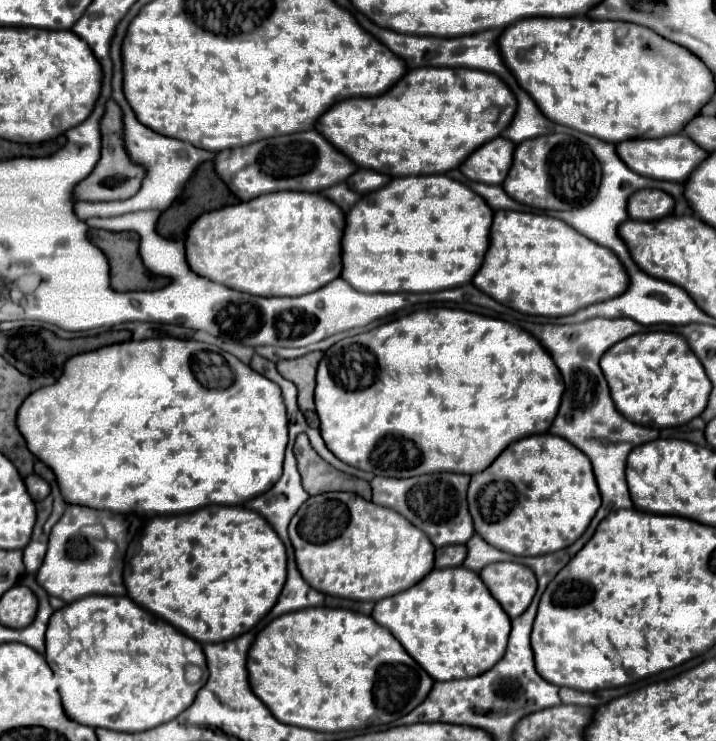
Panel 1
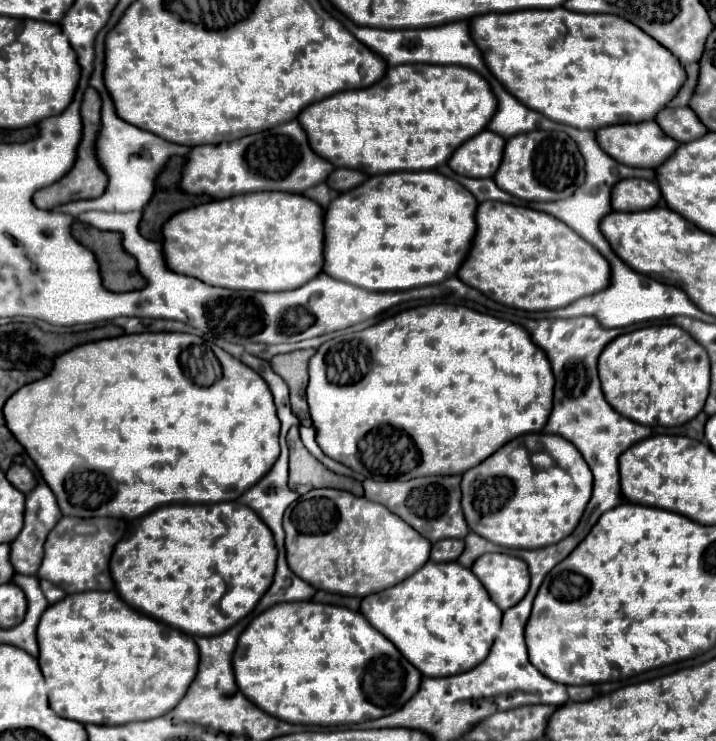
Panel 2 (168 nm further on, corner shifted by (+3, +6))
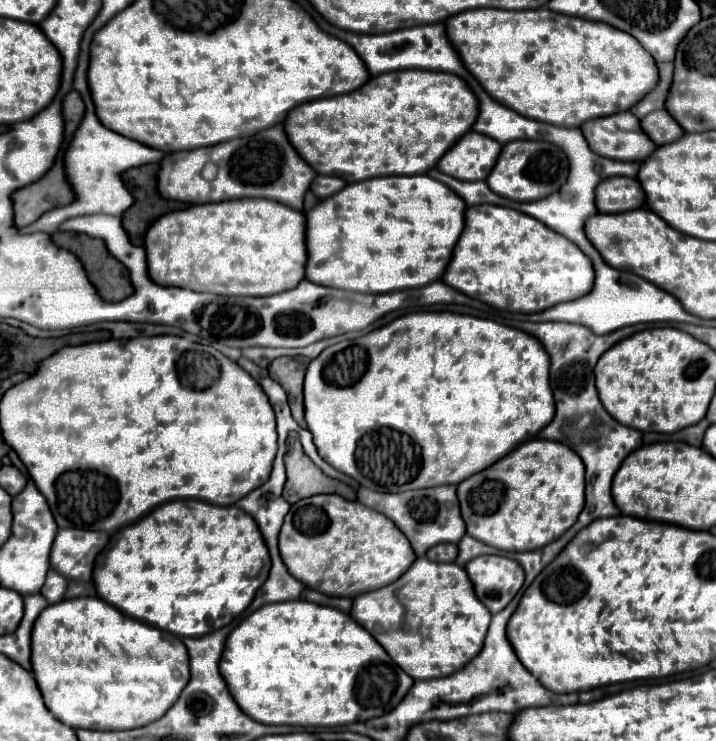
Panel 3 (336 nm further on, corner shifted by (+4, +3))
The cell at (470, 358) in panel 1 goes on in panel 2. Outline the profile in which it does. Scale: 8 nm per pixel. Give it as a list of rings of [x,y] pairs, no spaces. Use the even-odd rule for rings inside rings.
[[[426,304],[426,306],[410,308],[366,330],[336,336],[324,342],[316,350],[316,354],[310,358],[308,372],[310,372],[310,382],[308,382],[306,394],[308,394],[310,418],[316,428],[318,446],[332,460],[378,482],[412,480],[412,478],[430,476],[430,474],[446,474],[446,476],[464,474],[468,468],[492,456],[492,452],[502,448],[508,440],[514,440],[516,436],[522,436],[522,434],[540,432],[552,412],[552,388],[554,388],[552,368],[548,364],[548,356],[544,356],[544,350],[532,344],[530,334],[518,324],[512,324],[512,322],[506,322],[494,316],[486,316],[486,314],[474,312],[464,306],[456,306],[456,304]]]

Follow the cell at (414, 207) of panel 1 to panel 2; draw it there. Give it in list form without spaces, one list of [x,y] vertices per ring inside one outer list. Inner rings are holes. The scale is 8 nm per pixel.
[[[434,170],[370,176],[364,184],[336,196],[324,210],[324,272],[336,280],[376,292],[410,290],[444,282],[454,276],[468,254],[472,236],[476,234],[476,208],[476,198],[464,186]]]

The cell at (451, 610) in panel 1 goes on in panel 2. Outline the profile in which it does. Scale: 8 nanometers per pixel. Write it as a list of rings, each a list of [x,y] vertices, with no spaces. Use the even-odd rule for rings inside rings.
[[[428,560],[424,568],[416,570],[410,578],[402,580],[400,584],[364,596],[360,604],[360,614],[368,618],[368,622],[380,634],[384,634],[396,648],[400,648],[400,654],[412,666],[416,666],[422,672],[422,676],[430,678],[454,676],[478,666],[488,656],[502,620],[500,608],[496,608],[496,604],[488,600],[488,592],[484,592],[480,580],[472,576],[472,570],[460,566],[458,562],[432,562],[432,560]]]

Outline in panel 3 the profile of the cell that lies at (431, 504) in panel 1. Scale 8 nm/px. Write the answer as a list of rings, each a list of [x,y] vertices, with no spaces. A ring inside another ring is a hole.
[[[439,485],[429,489],[415,489],[405,493],[379,493],[367,487],[359,489],[359,501],[375,511],[387,515],[395,525],[407,535],[409,543],[413,545],[417,557],[423,557],[429,547],[435,543],[457,543],[465,535],[465,523],[459,515],[459,501],[457,501],[457,485]]]

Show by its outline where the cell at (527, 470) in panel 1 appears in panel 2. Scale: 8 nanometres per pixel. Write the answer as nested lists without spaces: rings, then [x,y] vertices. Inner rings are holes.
[[[524,434],[462,474],[462,510],[472,532],[506,548],[544,548],[570,536],[592,494],[592,472],[576,446],[556,434]]]

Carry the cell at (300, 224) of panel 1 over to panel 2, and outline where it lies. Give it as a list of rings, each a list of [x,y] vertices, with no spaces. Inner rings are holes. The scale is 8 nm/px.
[[[254,192],[254,194],[242,194],[242,196],[232,196],[220,200],[212,200],[208,204],[200,204],[188,210],[182,210],[174,214],[162,228],[162,248],[164,248],[164,262],[170,266],[172,272],[176,274],[186,274],[198,280],[204,280],[210,286],[220,286],[228,290],[256,290],[256,292],[280,292],[284,288],[298,288],[300,284],[306,284],[316,276],[316,272],[322,270],[324,266],[324,210],[310,198],[300,196],[300,194],[288,194],[288,192]]]

